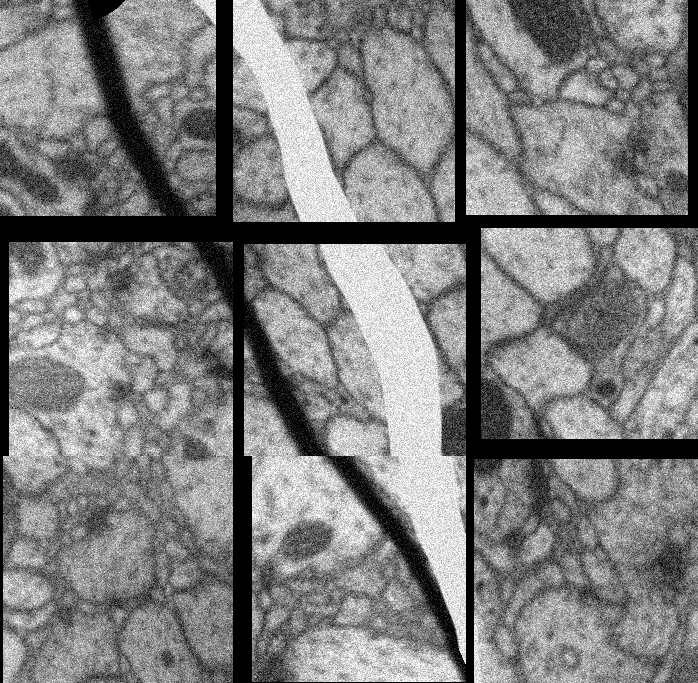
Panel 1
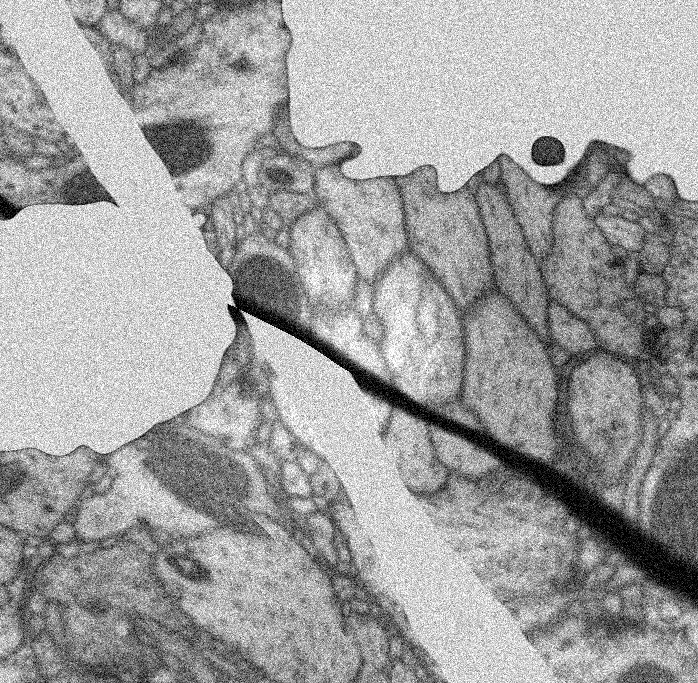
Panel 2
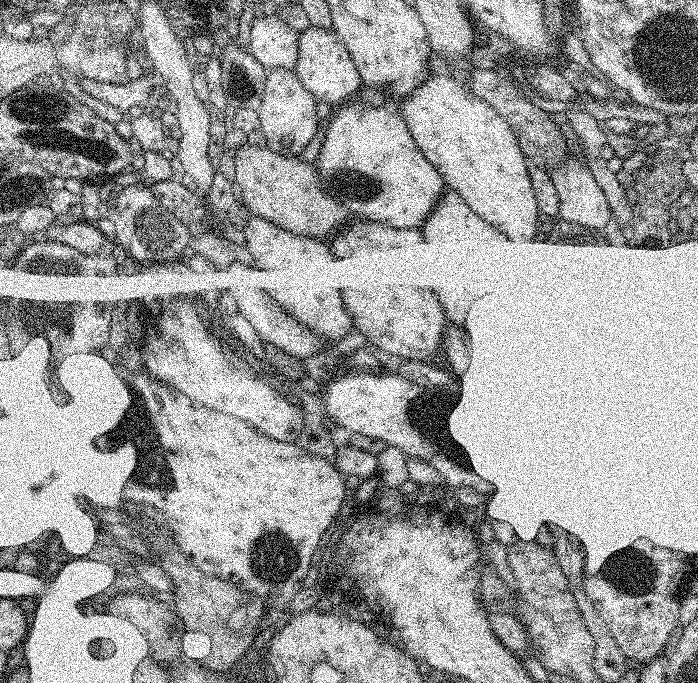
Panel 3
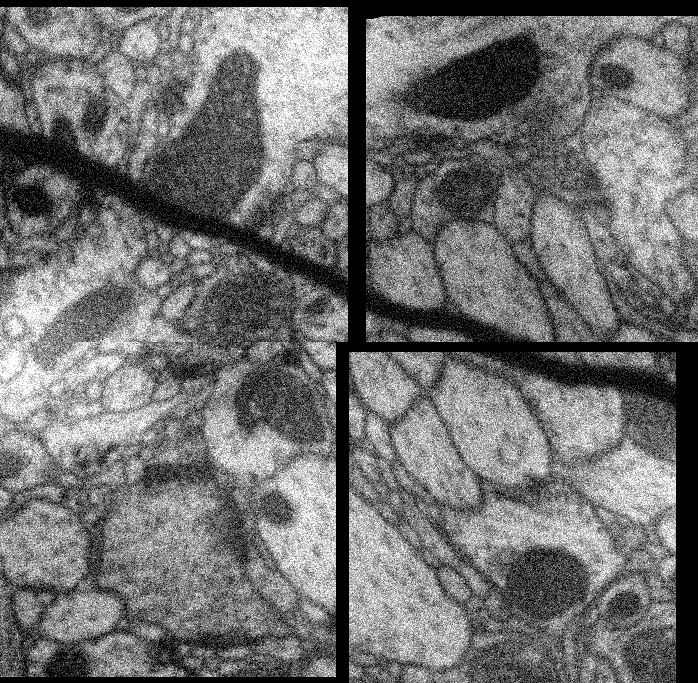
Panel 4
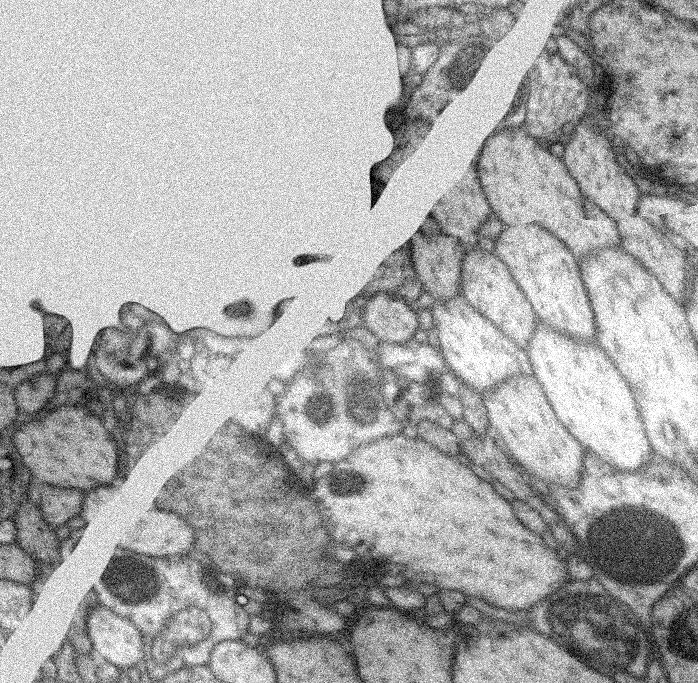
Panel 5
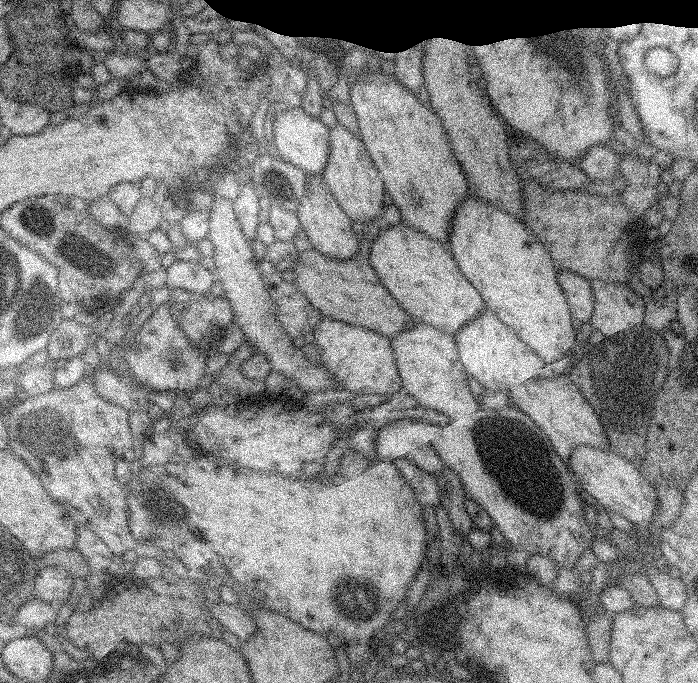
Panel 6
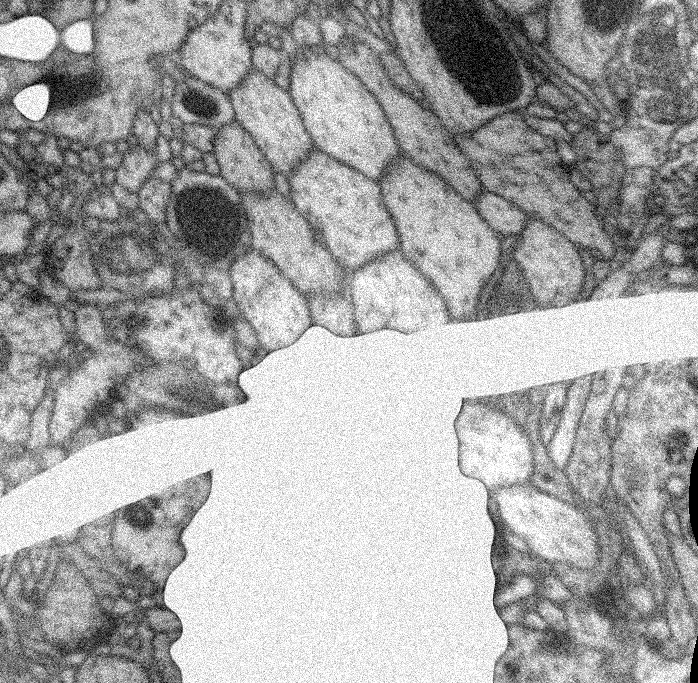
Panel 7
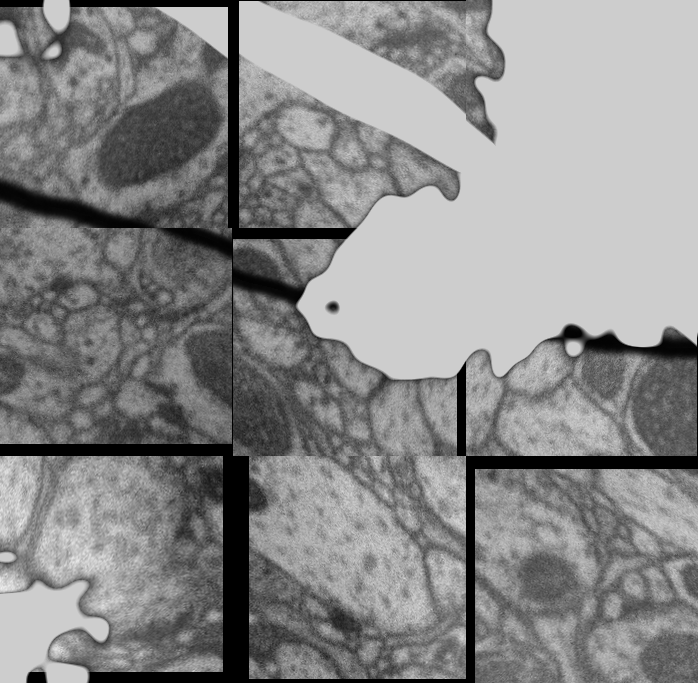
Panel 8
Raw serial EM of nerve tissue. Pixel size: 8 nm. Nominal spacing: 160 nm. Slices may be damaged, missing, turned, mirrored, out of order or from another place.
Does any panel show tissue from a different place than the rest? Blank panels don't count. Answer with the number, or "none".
none

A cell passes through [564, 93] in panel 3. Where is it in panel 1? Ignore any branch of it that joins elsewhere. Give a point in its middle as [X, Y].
[581, 86]

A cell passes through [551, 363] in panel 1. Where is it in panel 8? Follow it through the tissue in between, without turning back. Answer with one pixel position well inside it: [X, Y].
[560, 430]

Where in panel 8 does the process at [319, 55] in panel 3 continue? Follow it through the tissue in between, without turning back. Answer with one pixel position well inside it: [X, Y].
[366, 200]

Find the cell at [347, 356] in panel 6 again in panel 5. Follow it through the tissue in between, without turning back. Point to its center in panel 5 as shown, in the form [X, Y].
[475, 350]

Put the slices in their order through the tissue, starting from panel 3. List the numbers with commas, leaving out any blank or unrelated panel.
3, 6, 1, 7, 2, 8, 4, 5

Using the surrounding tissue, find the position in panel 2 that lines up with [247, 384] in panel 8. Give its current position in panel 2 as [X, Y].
[203, 453]

